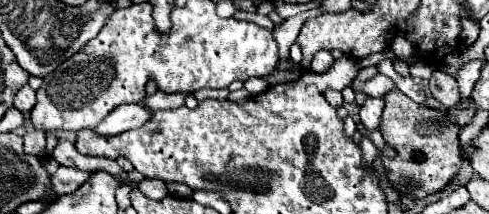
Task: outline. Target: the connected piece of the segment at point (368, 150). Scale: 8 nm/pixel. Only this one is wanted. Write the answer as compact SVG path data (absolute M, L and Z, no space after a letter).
M364 137L364 139L362 139L360 149L362 149L362 157L366 157L364 161L368 161L368 163L364 163L364 165L366 165L366 167L372 167L374 159L378 157L378 149L374 147L374 143L372 143L368 137Z

